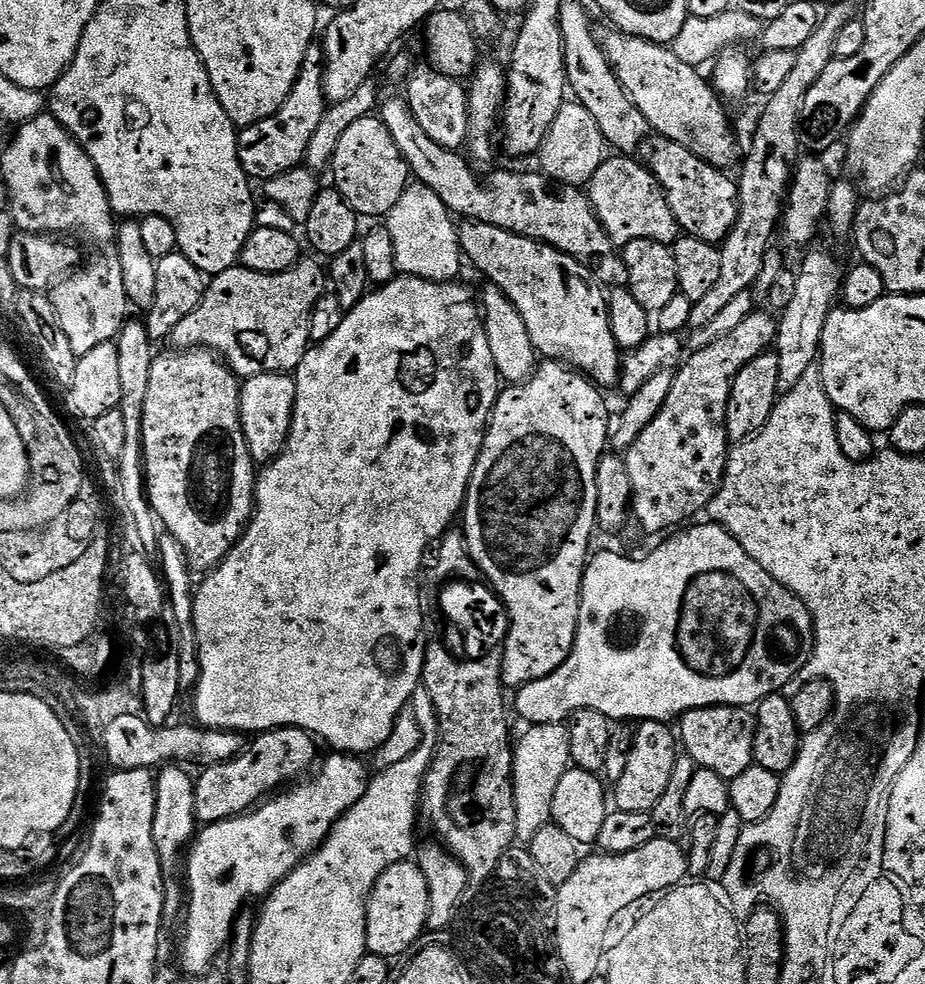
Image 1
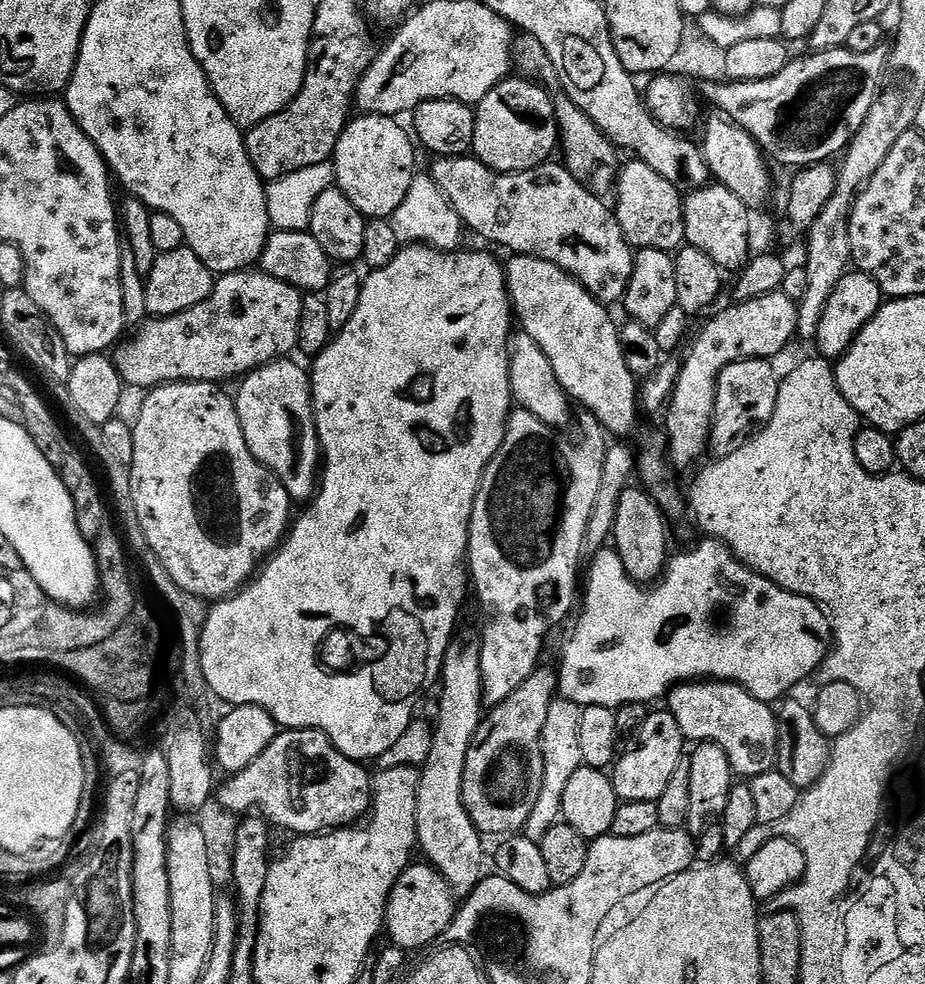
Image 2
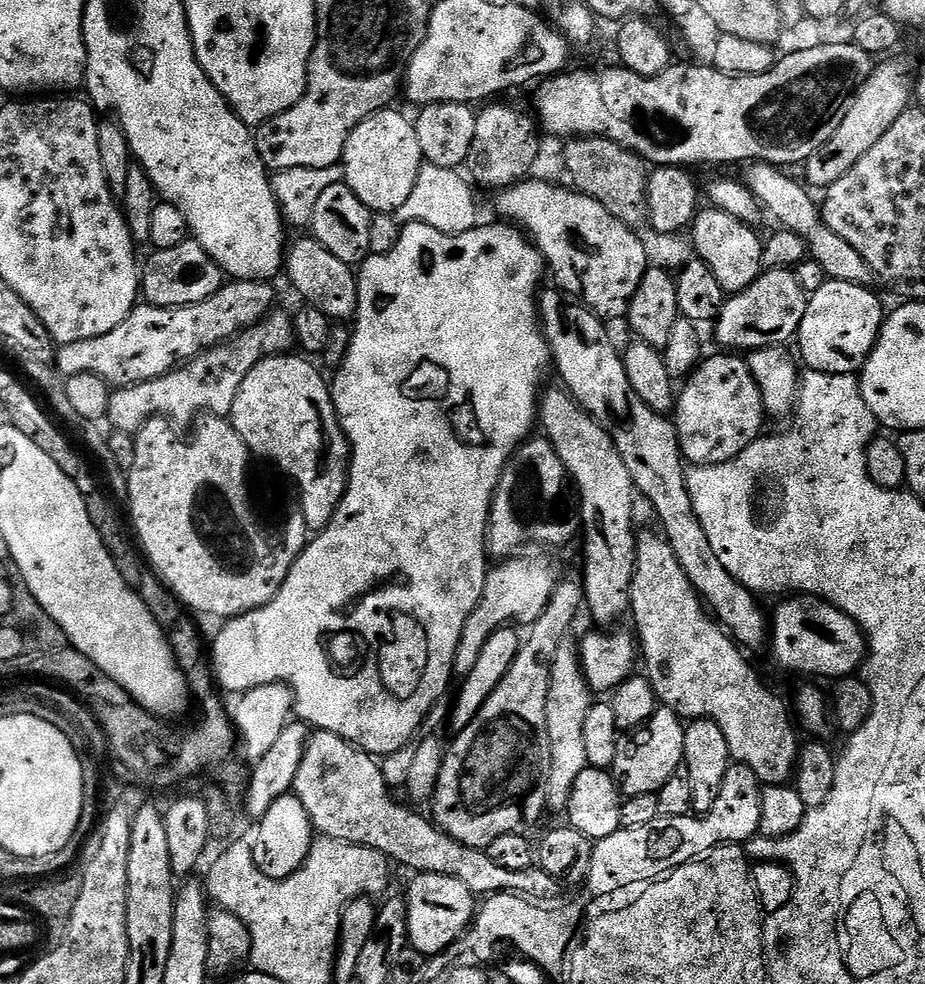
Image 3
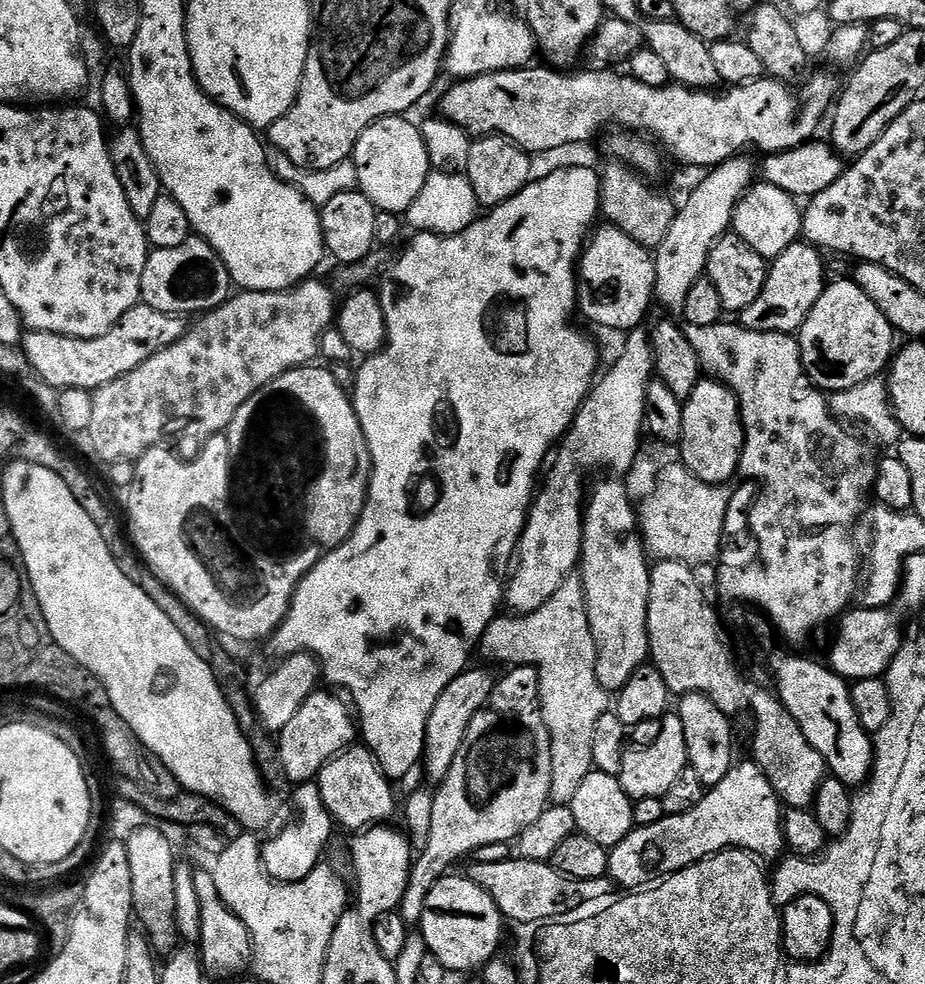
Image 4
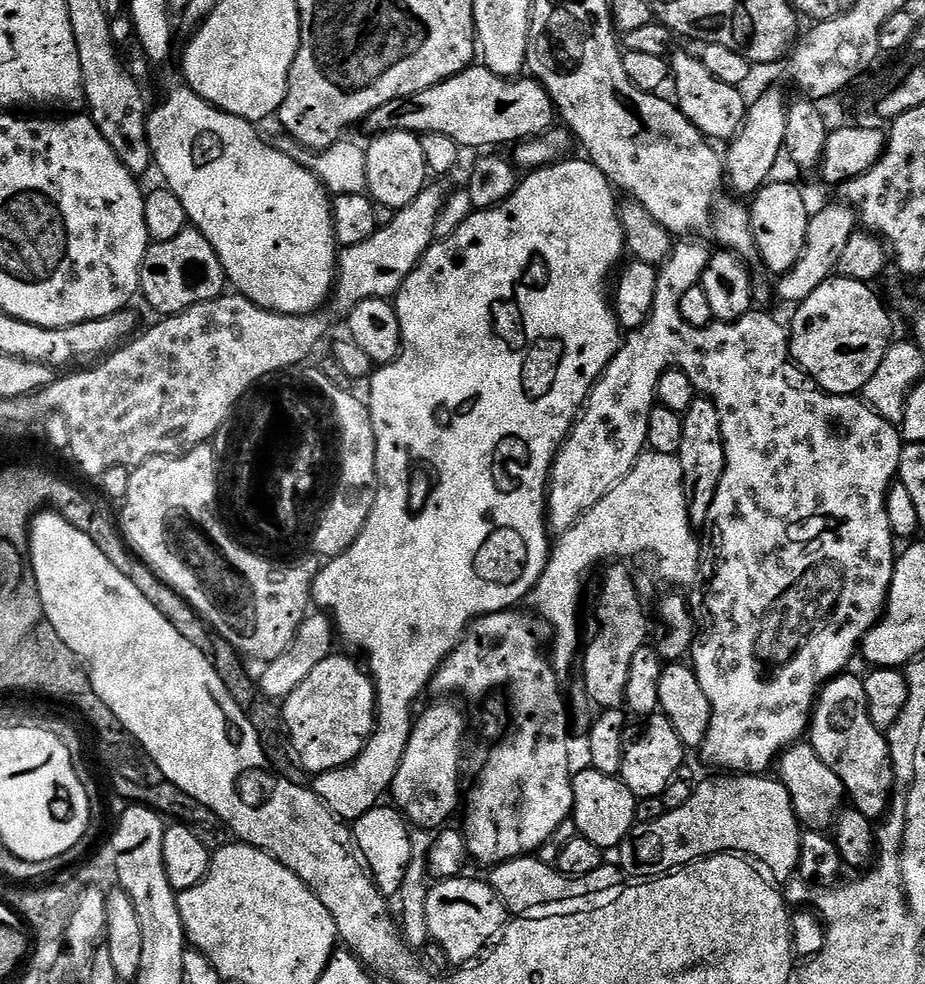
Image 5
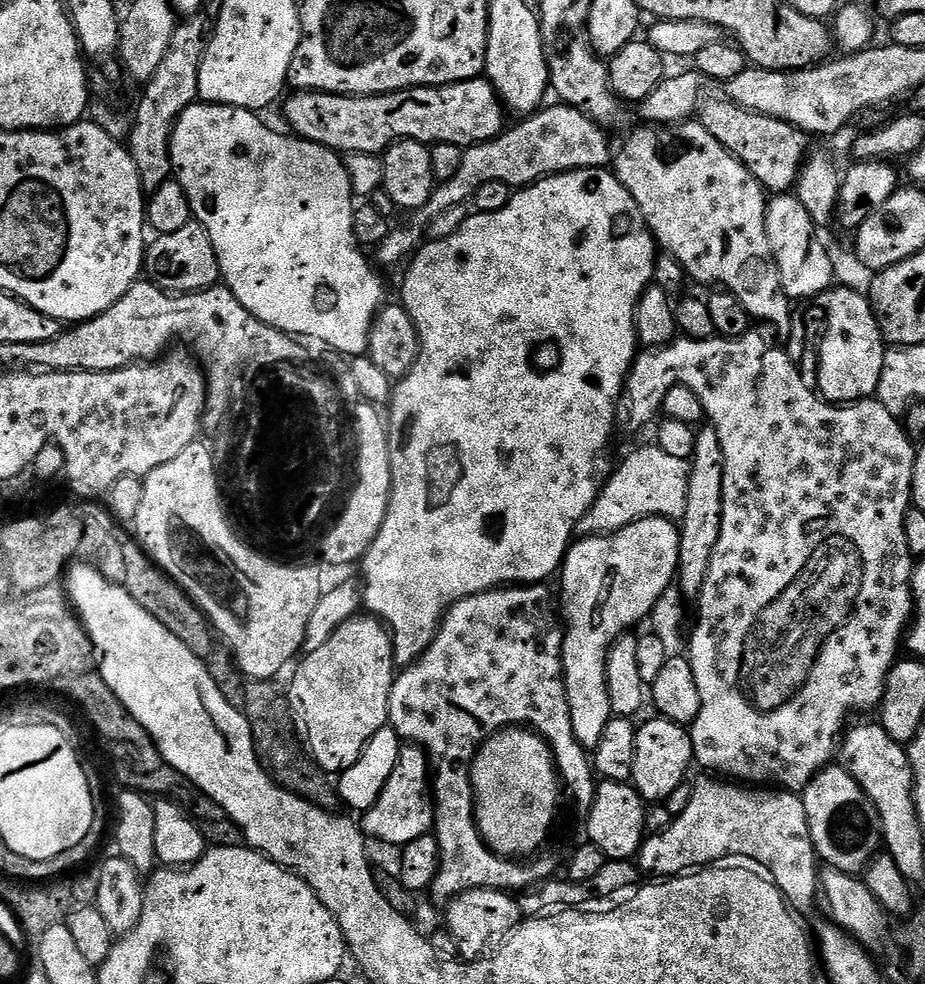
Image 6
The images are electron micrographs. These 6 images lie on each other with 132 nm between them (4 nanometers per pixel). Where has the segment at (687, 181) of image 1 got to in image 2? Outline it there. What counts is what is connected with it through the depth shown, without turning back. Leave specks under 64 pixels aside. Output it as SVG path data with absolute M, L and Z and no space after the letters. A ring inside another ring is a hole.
M712 182L707 188L697 188L684 196L682 231L691 247L702 250L702 254L714 258L720 269L732 274L743 269L753 251L752 216L753 213L742 202L742 198L738 198L738 194L726 190L726 186L718 182Z

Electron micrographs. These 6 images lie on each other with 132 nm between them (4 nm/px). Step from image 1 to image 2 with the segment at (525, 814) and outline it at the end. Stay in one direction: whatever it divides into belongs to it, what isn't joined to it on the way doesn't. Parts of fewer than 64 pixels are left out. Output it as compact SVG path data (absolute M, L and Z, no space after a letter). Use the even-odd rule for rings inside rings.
M563 698L552 701L550 714L546 714L546 726L542 726L540 751L544 753L544 773L542 774L542 788L538 794L538 802L534 802L534 810L530 810L530 818L522 829L522 835L537 842L550 830L550 826L561 823L562 794L566 794L566 785L570 778L584 764L582 746L578 742L580 733L581 705Z

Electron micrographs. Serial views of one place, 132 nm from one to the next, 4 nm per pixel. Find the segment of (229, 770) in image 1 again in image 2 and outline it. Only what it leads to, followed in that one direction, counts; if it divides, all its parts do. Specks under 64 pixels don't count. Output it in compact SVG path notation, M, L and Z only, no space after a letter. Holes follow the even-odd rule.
M290 728L287 730L277 731L274 742L270 742L270 746L266 746L266 750L262 754L258 754L258 758L254 758L254 762L250 762L250 766L246 766L246 770L237 772L235 774L229 775L227 777L228 781L224 785L218 788L218 799L222 807L226 811L230 811L237 818L247 817L249 814L257 808L258 811L264 812L260 813L263 819L267 821L269 825L275 826L277 824L280 828L285 828L288 832L296 832L297 837L302 836L319 836L325 832L331 832L338 828L346 828L355 825L357 822L363 821L365 817L369 815L370 805L372 802L372 797L374 795L372 790L372 780L370 779L370 772L363 768L356 760L351 760L347 756L347 751L341 750L337 745L333 744L331 740L328 739L328 735L324 732L318 731L316 728Z

